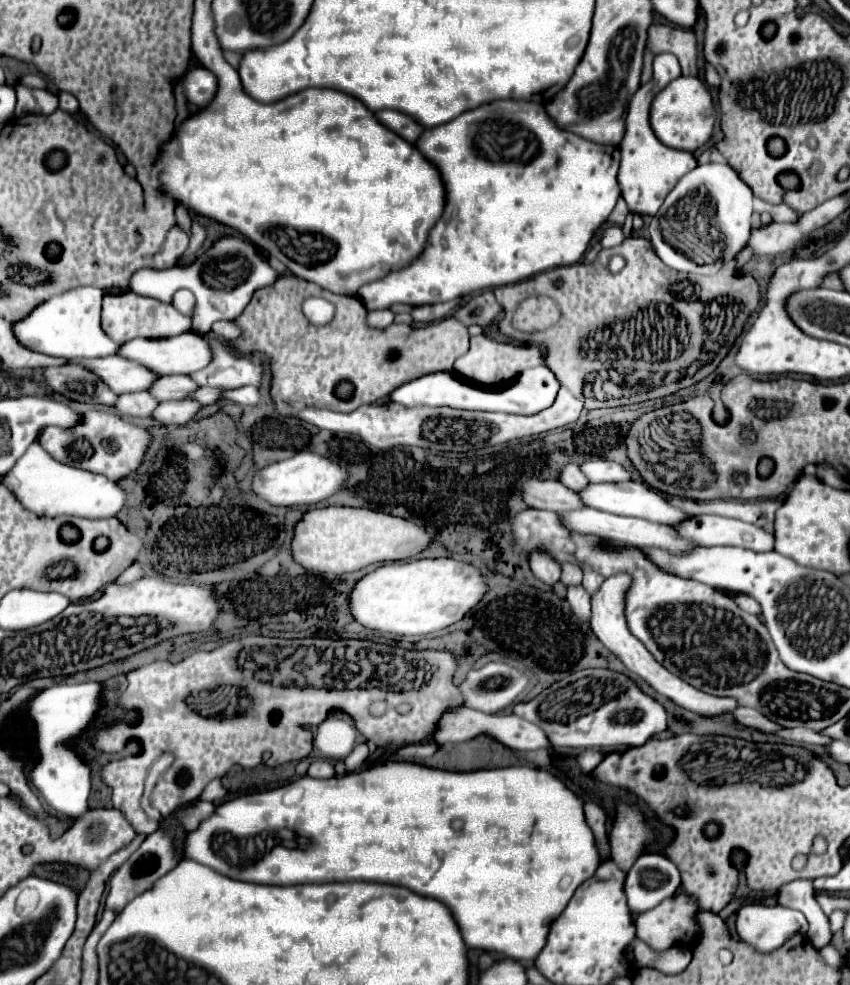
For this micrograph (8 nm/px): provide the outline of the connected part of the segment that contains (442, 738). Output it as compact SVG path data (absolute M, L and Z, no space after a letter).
M456 708L452 712L446 712L444 718L440 720L438 724L438 732L434 736L434 740L438 744L444 744L444 742L464 742L464 740L470 740L478 734L490 734L494 736L496 740L500 740L502 744L506 744L508 748L512 750L540 750L540 748L552 748L550 740L546 738L544 732L540 732L540 728L516 714L484 714L484 712L476 712L472 708Z

